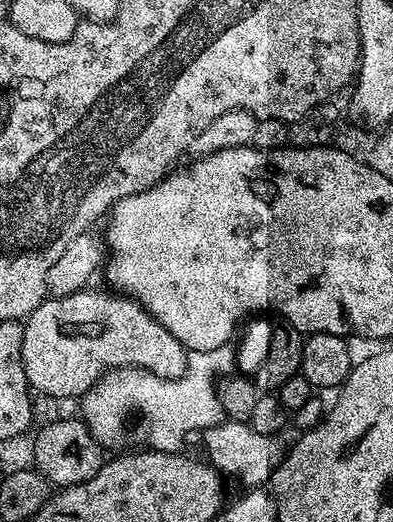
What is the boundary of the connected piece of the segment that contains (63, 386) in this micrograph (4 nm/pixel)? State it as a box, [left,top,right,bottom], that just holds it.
[20,288,188,398]

